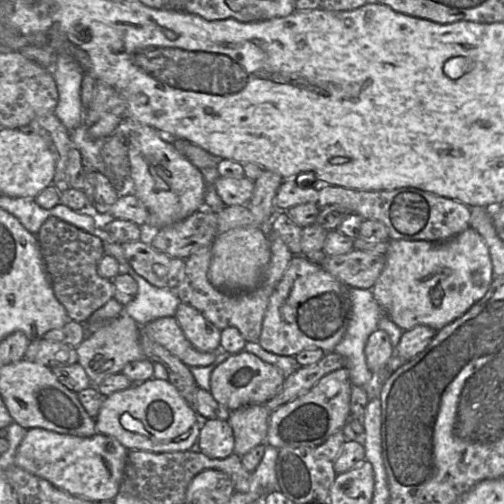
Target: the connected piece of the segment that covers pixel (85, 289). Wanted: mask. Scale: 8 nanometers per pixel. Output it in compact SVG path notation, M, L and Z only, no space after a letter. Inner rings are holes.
M56 217L46 219L35 236L55 297L65 308L70 320L86 323L91 315L114 295L112 280L102 278L97 273L98 263L104 255L104 242Z

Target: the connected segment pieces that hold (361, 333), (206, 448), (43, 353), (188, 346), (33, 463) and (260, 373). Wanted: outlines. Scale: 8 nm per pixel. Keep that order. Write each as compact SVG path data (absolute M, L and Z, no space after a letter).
M349 287L349 294L350 294L350 297L351 297L351 318L350 318L350 321L349 321L349 324L348 324L348 327L347 327L347 330L342 338L342 340L336 345L335 349L334 349L334 352L341 355L345 361L345 364L344 364L344 367L348 369L348 372L349 372L349 375L350 375L350 380L351 380L351 383L353 385L356 385L356 386L359 386L359 387L362 387L364 388L365 390L367 390L368 392L368 395L369 395L369 400L372 398L372 397L377 397L379 396L379 388L381 386L381 383L387 378L385 377L381 382L377 382L377 376L375 376L375 374L373 372L371 372L368 367L367 367L367 364L366 364L366 357L365 357L365 346L366 346L366 343L367 343L367 340L368 340L368 337L376 330L376 329L381 329L383 331L385 331L389 337L390 337L390 340L391 340L391 343L394 347L396 347L399 342L400 342L400 339L403 335L403 330L398 326L396 325L389 317L387 317L386 315L384 315L380 305L377 303L377 301L375 300L374 298L374 295L372 293L372 290L371 289L361 289L361 288L354 288L354 287Z
M208 419L201 421L198 444L203 454L223 459L234 453L234 433L228 421Z
M41 338L30 342L23 359L48 368L68 367L78 363L78 354L73 347Z
M175 317L155 319L144 325L143 329L149 338L188 367L209 366L217 357L217 352L203 352L196 349L185 337Z
M33 428L27 430L18 446L14 465L73 496L89 501L108 501L122 491L128 452L118 440L101 433L78 437Z
M247 351L231 354L216 367L210 378L210 393L213 398L229 411L254 405L265 404L282 388L286 376L276 366L264 362Z

